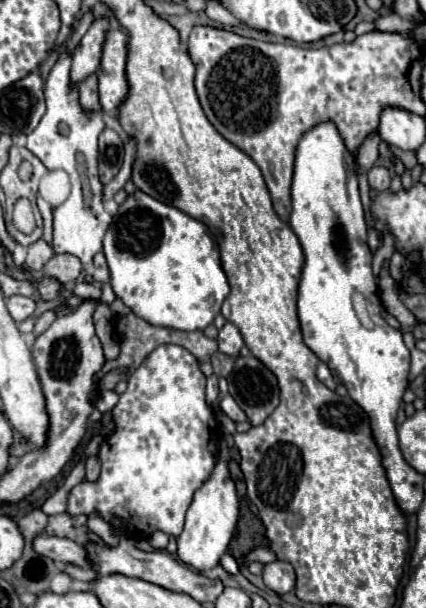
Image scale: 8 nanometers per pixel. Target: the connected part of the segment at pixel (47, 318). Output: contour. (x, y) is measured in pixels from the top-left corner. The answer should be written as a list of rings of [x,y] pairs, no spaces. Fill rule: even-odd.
[[[47,311],[47,313],[43,313],[43,315],[37,319],[35,327],[33,327],[33,337],[39,337],[39,335],[41,335],[53,321],[55,321],[55,311]]]

